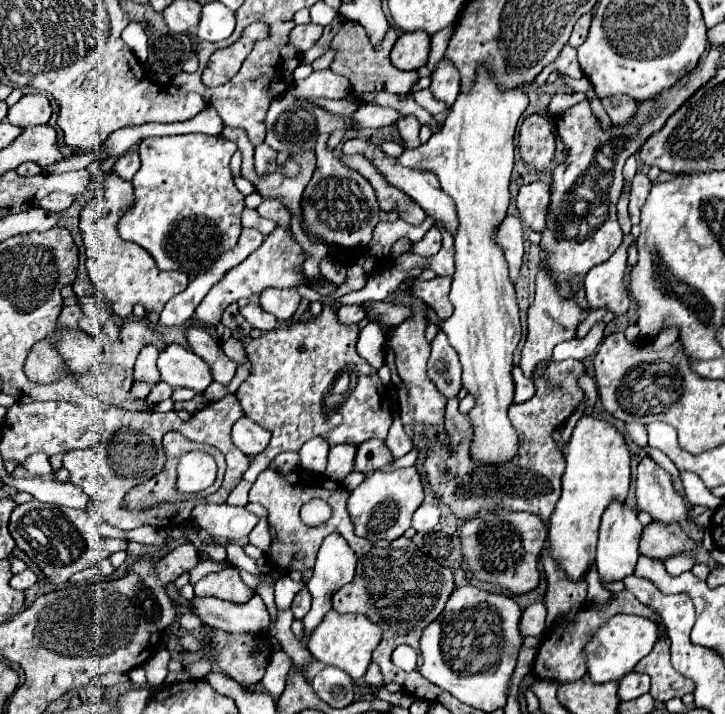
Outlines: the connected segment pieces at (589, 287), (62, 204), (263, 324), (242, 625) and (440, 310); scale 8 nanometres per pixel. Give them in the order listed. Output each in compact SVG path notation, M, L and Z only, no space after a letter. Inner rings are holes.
M624 236L620 250L600 266L594 266L584 278L584 290L588 300L588 310L606 308L616 316L626 314L630 300L624 286L624 268L626 268L626 250L634 238Z
M48 194L48 198L40 202L40 206L42 206L44 210L62 212L62 210L66 210L72 202L74 202L74 198L72 198L70 194Z
M248 304L246 308L240 310L240 314L252 324L252 328L258 328L262 332L268 332L268 330L274 330L276 328L276 318L268 312L264 312L258 304Z
M254 594L244 604L224 602L220 598L194 598L192 610L200 616L202 624L230 634L264 634L268 632L268 608L264 600Z
M436 276L434 280L420 280L412 286L412 294L418 296L422 302L426 302L430 308L434 308L434 312L438 314L438 318L446 320L452 314L452 304L448 302L448 292L450 292L450 276Z

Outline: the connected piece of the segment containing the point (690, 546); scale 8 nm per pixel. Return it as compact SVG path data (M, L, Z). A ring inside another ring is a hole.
M650 522L640 538L640 554L656 560L666 560L676 554L694 554L698 542L692 540L680 524Z

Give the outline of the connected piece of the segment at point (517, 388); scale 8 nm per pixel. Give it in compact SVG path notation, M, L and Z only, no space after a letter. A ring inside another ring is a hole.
M514 366L512 376L514 376L514 402L520 404L524 400L530 400L534 396L534 392L536 392L532 380L524 376L524 372L520 370L520 366Z

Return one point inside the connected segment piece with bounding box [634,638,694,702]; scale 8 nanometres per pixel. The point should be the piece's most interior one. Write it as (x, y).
(666, 683)

